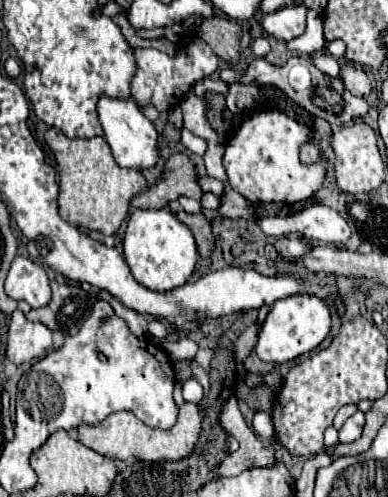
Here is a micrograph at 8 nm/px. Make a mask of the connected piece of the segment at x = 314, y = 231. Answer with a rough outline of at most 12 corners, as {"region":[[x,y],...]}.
{"region":[[323,203],[291,215],[291,231],[345,243],[347,219]]}

